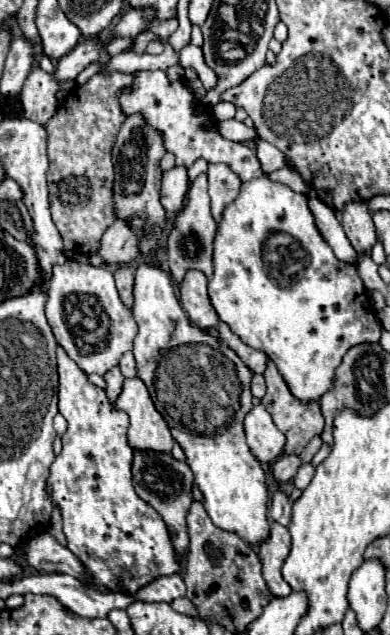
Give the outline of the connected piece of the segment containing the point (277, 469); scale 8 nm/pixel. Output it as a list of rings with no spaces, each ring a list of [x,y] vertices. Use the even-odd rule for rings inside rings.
[[[283,453],[275,461],[275,465],[273,465],[273,475],[275,475],[275,479],[279,483],[285,483],[285,481],[289,481],[297,473],[299,465],[301,465],[301,457],[299,455],[287,455],[287,453]]]

